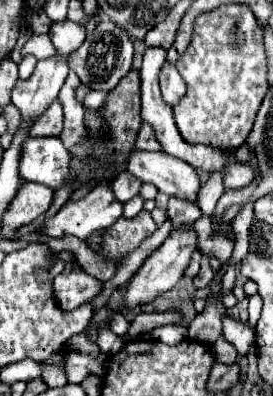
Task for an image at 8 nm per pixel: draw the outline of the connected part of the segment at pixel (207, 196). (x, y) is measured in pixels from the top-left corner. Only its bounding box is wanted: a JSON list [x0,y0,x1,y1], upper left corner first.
[196,171,224,215]

